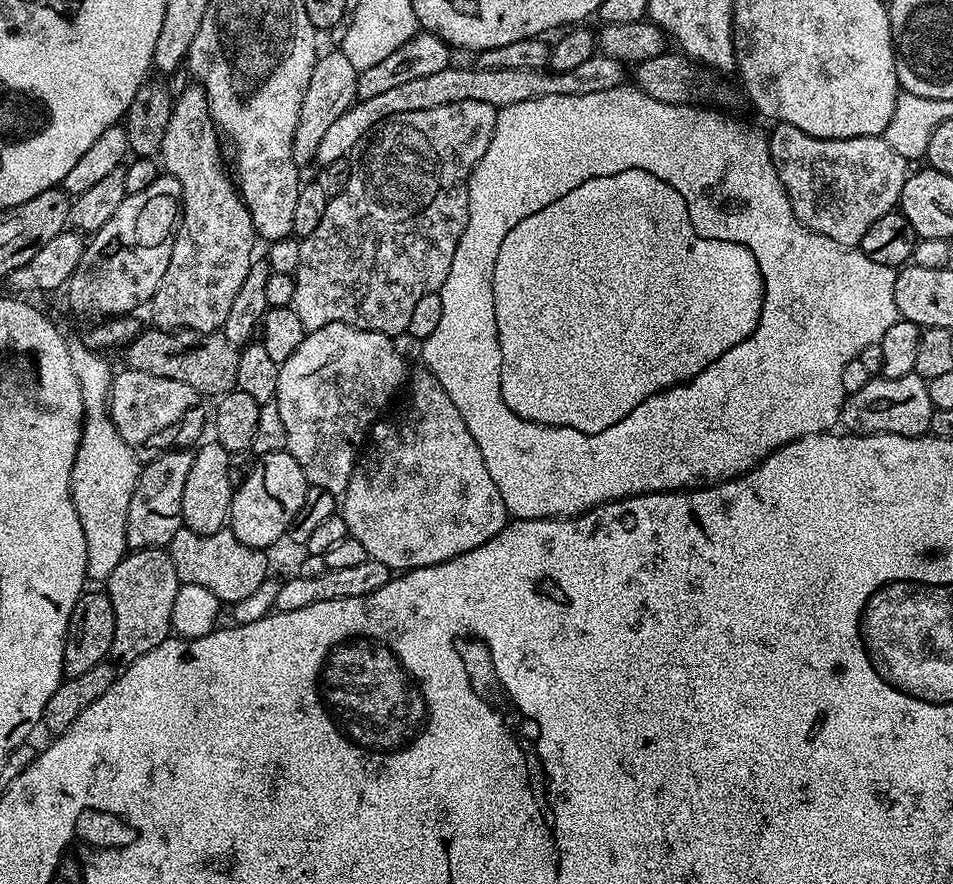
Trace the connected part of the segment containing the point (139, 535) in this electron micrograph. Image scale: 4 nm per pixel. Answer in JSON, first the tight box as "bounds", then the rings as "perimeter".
{"bounds":[126,450,193,550],"perimeter":[[[167,450],[159,453],[153,460],[147,461],[140,469],[140,477],[134,486],[134,494],[130,494],[130,510],[126,510],[126,542],[129,549],[135,550],[137,548],[164,548],[174,538],[174,534],[178,534],[178,530],[183,525],[182,512],[182,496],[186,485],[186,476],[190,472],[193,453],[188,450]]]}

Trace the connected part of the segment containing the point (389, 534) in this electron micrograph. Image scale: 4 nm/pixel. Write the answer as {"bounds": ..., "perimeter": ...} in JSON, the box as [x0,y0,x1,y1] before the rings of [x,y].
{"bounds":[342,370,510,570],"perimeter":[[[427,370],[419,371],[413,371],[410,376],[412,393],[408,396],[408,409],[397,420],[392,420],[389,424],[377,422],[372,425],[366,455],[352,471],[352,477],[342,497],[342,515],[348,527],[348,535],[353,536],[358,542],[362,542],[362,546],[366,546],[366,554],[370,560],[382,562],[393,570],[425,568],[446,562],[458,554],[466,554],[470,550],[482,546],[490,538],[494,538],[494,534],[501,532],[504,525],[510,520],[506,502],[502,502],[502,494],[498,494],[498,486],[494,486],[494,478],[490,478],[490,470],[486,470],[486,462],[482,462],[482,450],[478,450],[478,442],[474,442],[474,434],[470,434],[470,430],[466,430],[466,422],[462,422],[462,414],[458,414],[458,406],[454,406],[454,402],[450,402],[450,394],[446,394],[446,390],[442,390],[435,374]]]}

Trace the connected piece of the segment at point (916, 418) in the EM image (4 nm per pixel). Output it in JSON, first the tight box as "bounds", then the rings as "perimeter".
{"bounds":[840,375,934,436],"perimeter":[[[918,375],[902,378],[869,378],[862,390],[851,393],[844,401],[840,412],[840,424],[849,433],[869,436],[870,434],[902,434],[923,436],[931,429],[934,409],[930,402],[928,381]]]}

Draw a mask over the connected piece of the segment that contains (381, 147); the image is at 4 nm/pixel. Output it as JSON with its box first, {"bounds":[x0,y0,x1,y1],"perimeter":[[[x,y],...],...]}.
{"bounds":[292,102,497,338],"perimeter":[[[450,102],[450,106],[434,106],[434,110],[410,110],[410,114],[394,114],[386,118],[377,128],[371,128],[363,138],[354,145],[350,153],[350,167],[346,186],[336,196],[329,199],[326,214],[318,222],[314,234],[300,240],[301,258],[294,273],[296,285],[292,309],[302,321],[305,333],[318,330],[327,324],[349,324],[362,330],[374,330],[393,338],[403,337],[410,326],[410,317],[422,294],[439,292],[450,274],[450,262],[454,262],[454,250],[462,238],[462,230],[468,225],[468,179],[477,162],[486,154],[490,138],[494,134],[497,109],[486,102]]]}

